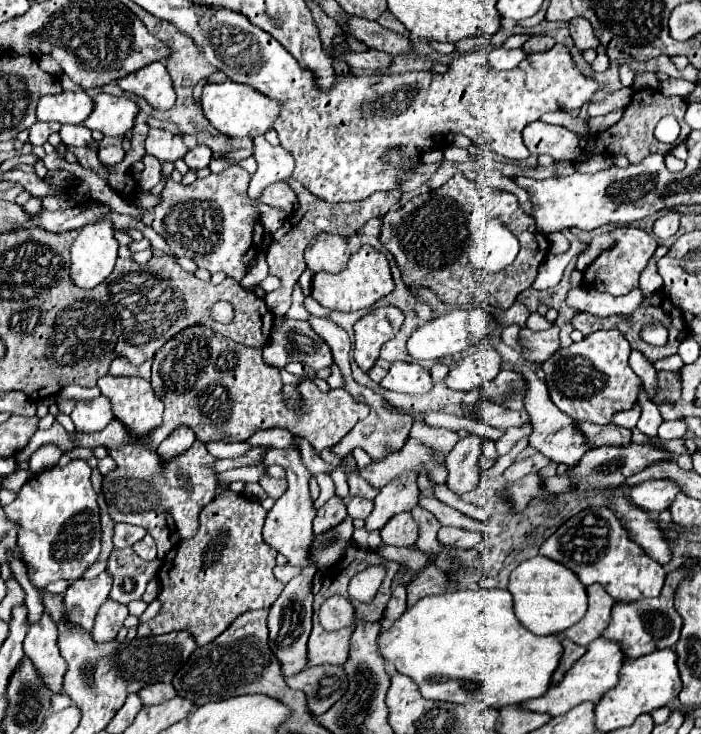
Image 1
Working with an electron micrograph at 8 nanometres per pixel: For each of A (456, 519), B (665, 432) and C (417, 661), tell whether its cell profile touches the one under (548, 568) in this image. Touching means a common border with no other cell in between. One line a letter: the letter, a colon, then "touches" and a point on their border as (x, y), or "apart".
A: apart
B: apart
C: touches (522, 623)

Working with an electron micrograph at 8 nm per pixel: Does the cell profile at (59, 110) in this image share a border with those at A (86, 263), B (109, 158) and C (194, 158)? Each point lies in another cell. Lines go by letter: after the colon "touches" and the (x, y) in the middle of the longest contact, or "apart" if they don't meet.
A: apart
B: apart
C: apart

